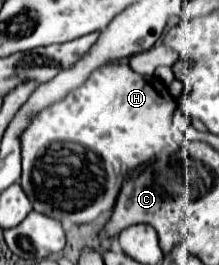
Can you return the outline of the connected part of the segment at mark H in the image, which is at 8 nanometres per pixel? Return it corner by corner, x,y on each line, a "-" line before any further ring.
102,65
90,73
90,77
64,99
38,111
28,127
20,135
22,147
22,179
20,187
28,195
34,211
70,223
94,223
102,215
110,213
118,197
122,179
130,175
138,165
150,161
166,145
166,137
172,127
172,115
178,101
170,95
166,83
162,89
154,83
156,77
144,77
134,73
128,65

